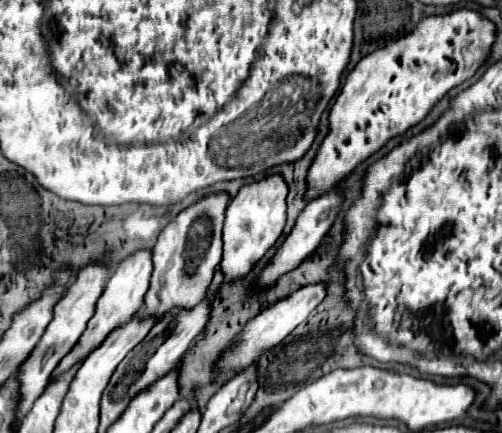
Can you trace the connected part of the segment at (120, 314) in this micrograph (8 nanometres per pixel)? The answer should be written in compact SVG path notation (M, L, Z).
M141 249L141 251L129 255L125 261L119 263L115 273L111 275L111 279L107 281L103 295L97 301L95 315L91 317L85 333L81 335L81 339L77 341L73 351L69 351L69 355L65 355L65 359L61 359L61 363L57 365L57 371L53 371L53 377L59 377L61 373L69 371L73 365L83 363L107 339L109 333L127 325L133 319L133 315L141 309L145 291L149 289L149 271L153 271L153 265L151 265L151 251L147 251L147 249Z

